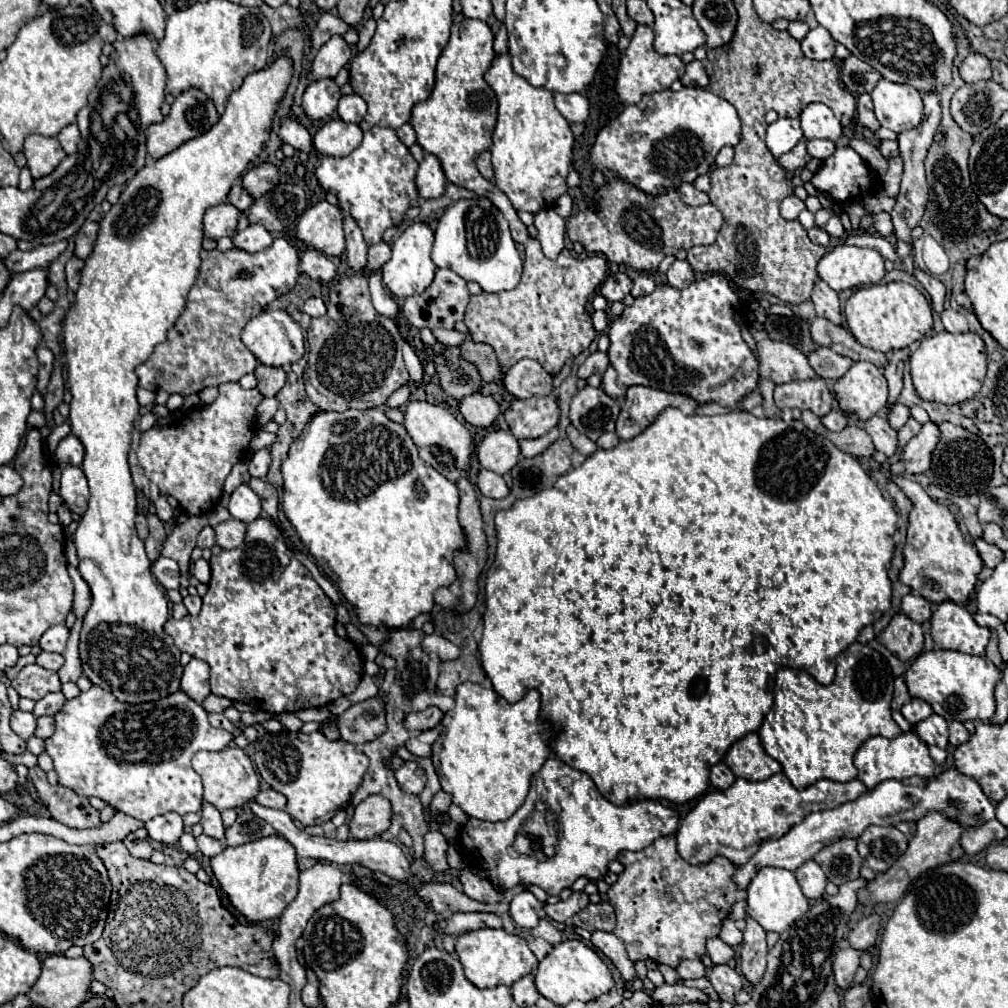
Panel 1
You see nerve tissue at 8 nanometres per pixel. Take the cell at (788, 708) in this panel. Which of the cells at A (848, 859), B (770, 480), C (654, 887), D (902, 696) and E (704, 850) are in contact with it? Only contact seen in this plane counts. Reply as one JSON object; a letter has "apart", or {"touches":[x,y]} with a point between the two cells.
{"A":"apart","B":{"touches":[808,674]},"C":"apart","D":{"touches":[891,694]},"E":{"touches":[815,782]}}

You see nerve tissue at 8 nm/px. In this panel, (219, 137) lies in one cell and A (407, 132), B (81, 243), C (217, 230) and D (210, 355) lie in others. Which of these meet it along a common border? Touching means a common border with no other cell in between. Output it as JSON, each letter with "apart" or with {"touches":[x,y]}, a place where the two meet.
{"A":"apart","B":{"touches":[94,242]},"C":{"touches":[205,212]},"D":{"touches":[173,324]}}

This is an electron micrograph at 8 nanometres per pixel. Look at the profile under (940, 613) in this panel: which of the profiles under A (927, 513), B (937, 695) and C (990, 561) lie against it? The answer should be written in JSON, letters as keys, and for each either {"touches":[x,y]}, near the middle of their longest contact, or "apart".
{"A":{"touches":[950,600]},"B":{"touches":[959,651]},"C":"apart"}

